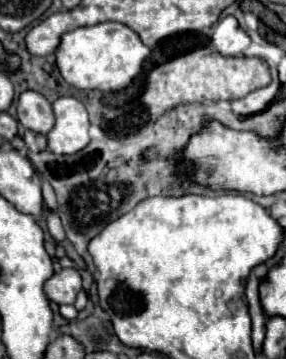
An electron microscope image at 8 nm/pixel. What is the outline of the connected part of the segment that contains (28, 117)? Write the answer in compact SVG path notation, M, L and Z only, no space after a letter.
M31 90L19 96L17 118L25 128L37 134L47 134L55 124L51 104L39 92L31 92Z

